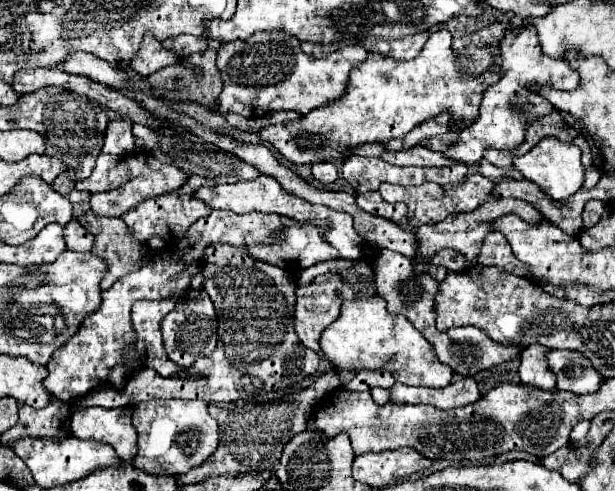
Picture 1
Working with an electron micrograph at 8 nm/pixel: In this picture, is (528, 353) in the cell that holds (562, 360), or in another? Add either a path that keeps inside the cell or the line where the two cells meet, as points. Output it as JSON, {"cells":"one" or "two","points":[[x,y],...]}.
{"cells":"two","points":[[550,350],[549,352],[546,352],[545,359],[548,368],[554,373],[554,378],[556,378],[557,387]]}

